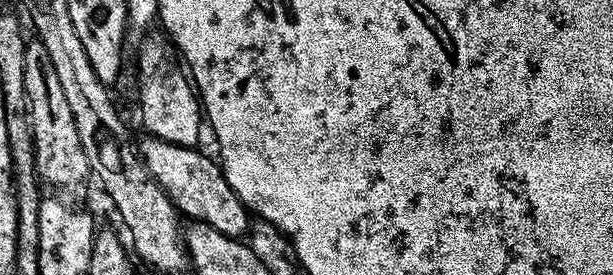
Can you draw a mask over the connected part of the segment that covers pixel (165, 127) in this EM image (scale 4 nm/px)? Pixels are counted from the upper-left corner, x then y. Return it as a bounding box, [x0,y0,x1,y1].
[140,39,202,148]

